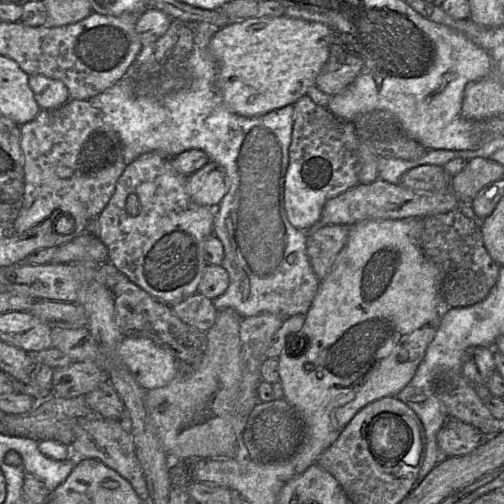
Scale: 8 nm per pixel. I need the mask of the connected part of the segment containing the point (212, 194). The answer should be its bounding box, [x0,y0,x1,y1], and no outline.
[186,161,227,209]

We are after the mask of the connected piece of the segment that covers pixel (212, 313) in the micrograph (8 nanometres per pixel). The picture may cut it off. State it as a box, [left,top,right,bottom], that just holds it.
[171,292,218,331]

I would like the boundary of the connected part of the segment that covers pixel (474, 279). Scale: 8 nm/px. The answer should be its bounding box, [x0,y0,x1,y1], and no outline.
[421,209,498,307]

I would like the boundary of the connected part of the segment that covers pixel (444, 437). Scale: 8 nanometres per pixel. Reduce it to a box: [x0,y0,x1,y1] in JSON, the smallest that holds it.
[437,418,483,457]

